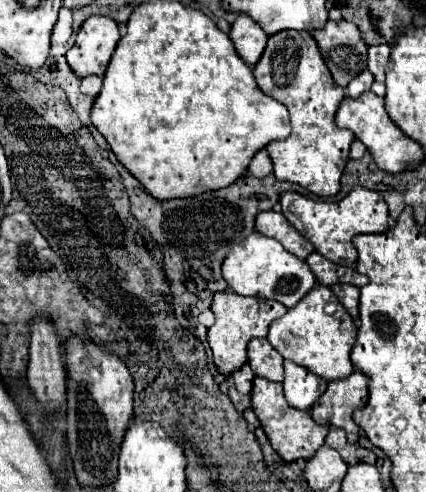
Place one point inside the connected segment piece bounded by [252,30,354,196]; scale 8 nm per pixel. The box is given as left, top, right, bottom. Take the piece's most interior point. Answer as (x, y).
(291, 70)

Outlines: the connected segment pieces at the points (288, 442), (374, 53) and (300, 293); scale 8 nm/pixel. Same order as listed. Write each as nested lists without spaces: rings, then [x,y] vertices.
[[[256,376],[254,378],[254,386],[252,386],[252,410],[258,416],[272,448],[286,460],[286,462],[296,462],[298,458],[308,460],[310,456],[314,456],[314,452],[324,444],[324,438],[330,430],[330,426],[322,426],[316,424],[310,418],[310,412],[302,412],[296,408],[290,408],[284,400],[282,394],[282,384],[278,382],[270,382],[266,378]]]
[[[388,44],[368,48],[368,70],[374,74],[374,78],[378,82],[384,82],[384,72],[386,72],[388,58],[390,58],[390,46]]]
[[[252,232],[240,244],[232,246],[222,264],[222,276],[236,294],[270,298],[282,302],[286,308],[294,308],[316,284],[316,276],[304,260],[286,252],[280,242],[266,238],[258,232]]]

